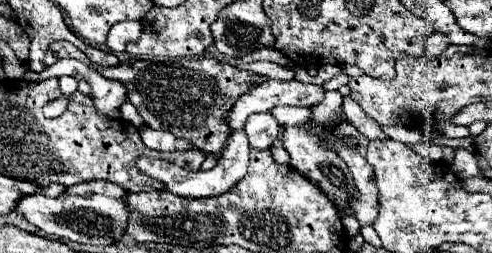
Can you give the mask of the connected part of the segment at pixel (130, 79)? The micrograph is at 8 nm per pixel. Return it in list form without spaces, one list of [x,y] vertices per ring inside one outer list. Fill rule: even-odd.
[[[53,42],[47,50],[47,66],[55,64],[61,58],[75,58],[83,64],[95,68],[99,74],[119,80],[127,86],[129,102],[139,110],[141,118],[147,126],[157,130],[167,130],[177,138],[185,138],[195,144],[197,150],[207,154],[221,154],[227,138],[229,126],[225,124],[225,116],[231,110],[233,102],[245,94],[257,80],[253,72],[237,70],[229,64],[211,58],[177,58],[167,62],[151,62],[151,60],[129,60],[117,64],[113,68],[95,66],[79,48],[71,42]]]

